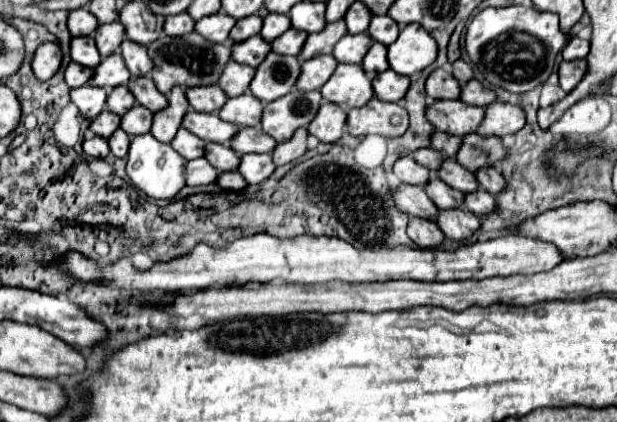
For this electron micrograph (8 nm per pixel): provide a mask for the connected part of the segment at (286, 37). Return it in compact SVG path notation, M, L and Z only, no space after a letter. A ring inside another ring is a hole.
M288 29L286 33L282 33L278 39L274 39L270 43L274 53L280 55L298 55L298 51L302 49L302 43L306 39L306 31L298 31L298 29Z

